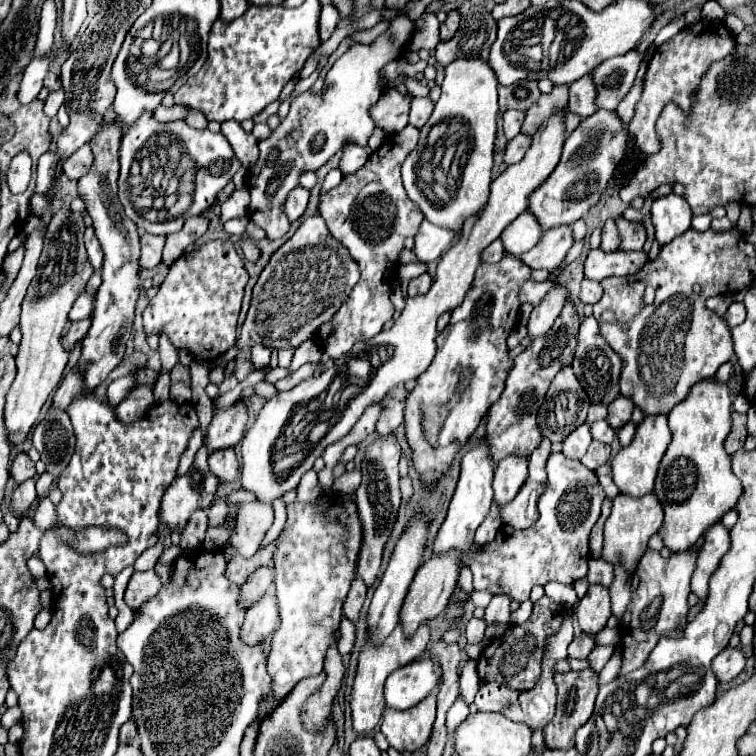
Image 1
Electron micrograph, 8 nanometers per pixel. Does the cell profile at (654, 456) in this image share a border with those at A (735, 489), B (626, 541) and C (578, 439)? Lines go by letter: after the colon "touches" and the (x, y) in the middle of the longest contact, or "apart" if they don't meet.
A: touches (664, 452)
B: touches (636, 497)
C: apart

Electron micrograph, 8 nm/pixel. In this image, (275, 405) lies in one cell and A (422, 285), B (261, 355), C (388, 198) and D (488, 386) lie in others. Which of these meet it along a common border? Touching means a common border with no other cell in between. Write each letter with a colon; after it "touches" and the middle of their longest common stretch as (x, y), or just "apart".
A: touches (425, 292)
B: apart
C: touches (367, 338)
D: touches (468, 288)

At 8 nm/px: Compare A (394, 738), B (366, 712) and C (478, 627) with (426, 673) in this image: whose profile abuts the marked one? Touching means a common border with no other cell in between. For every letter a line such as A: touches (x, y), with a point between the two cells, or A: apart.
A: touches (414, 705)
B: touches (392, 672)
C: apart

